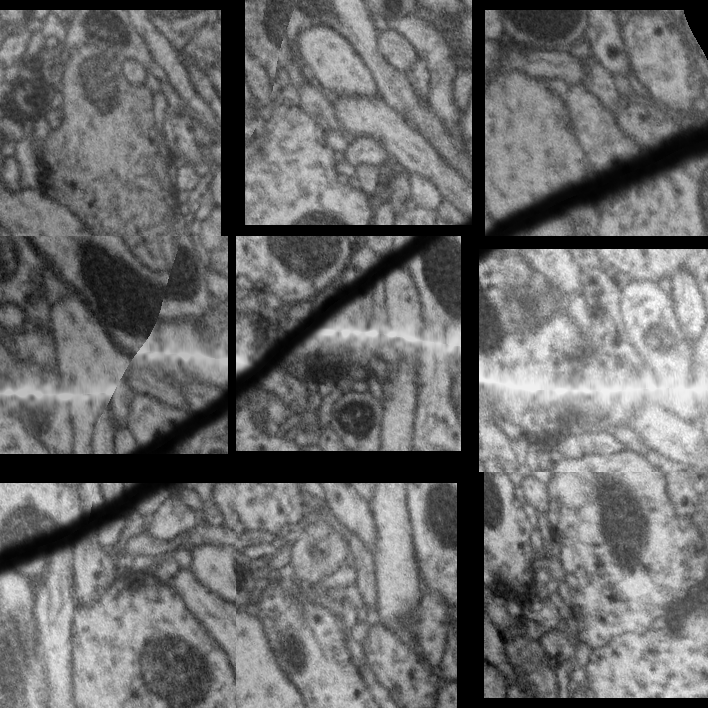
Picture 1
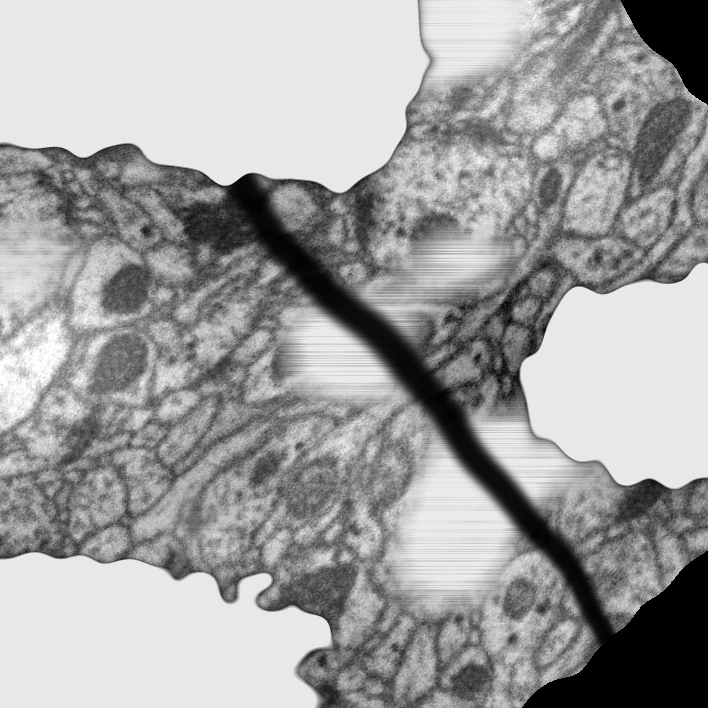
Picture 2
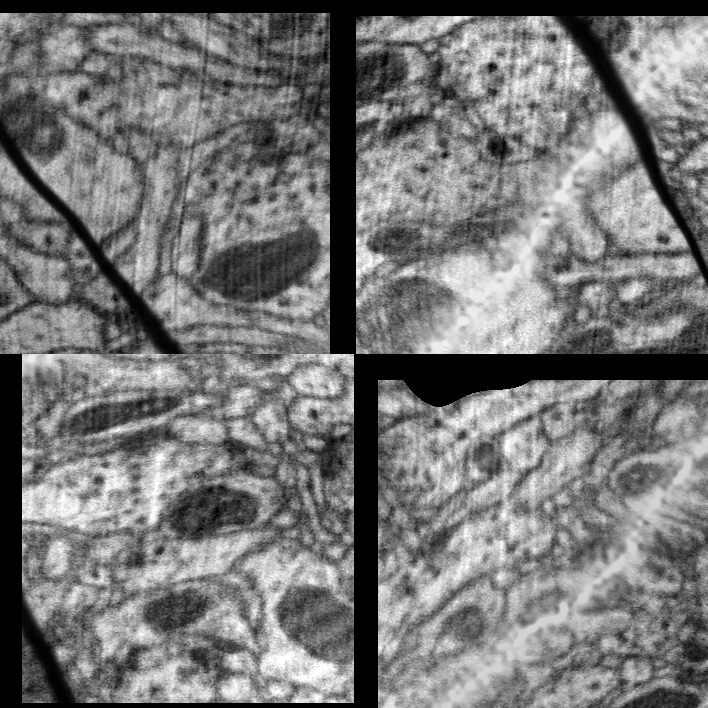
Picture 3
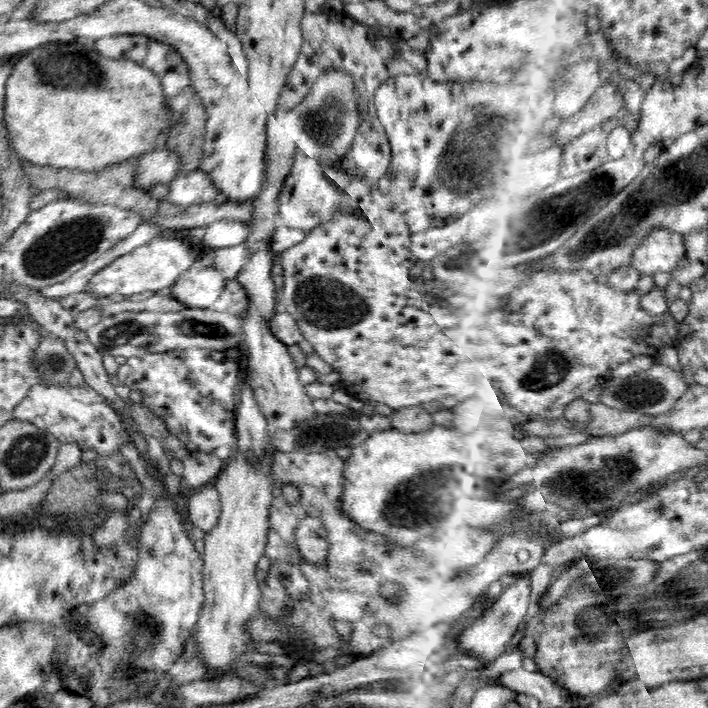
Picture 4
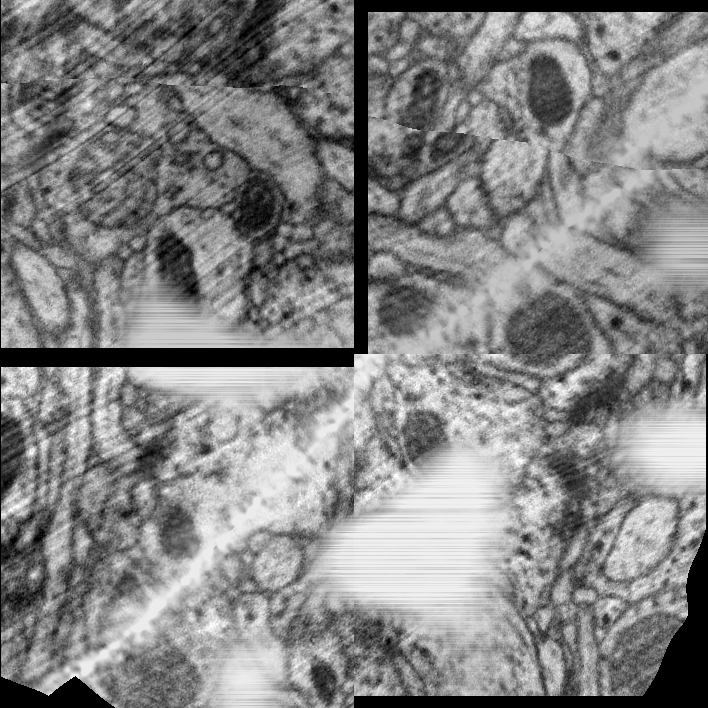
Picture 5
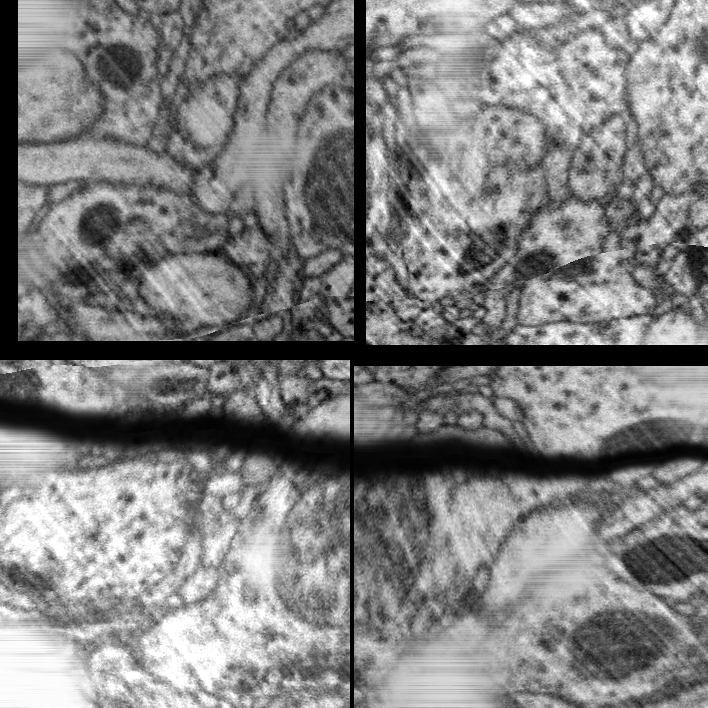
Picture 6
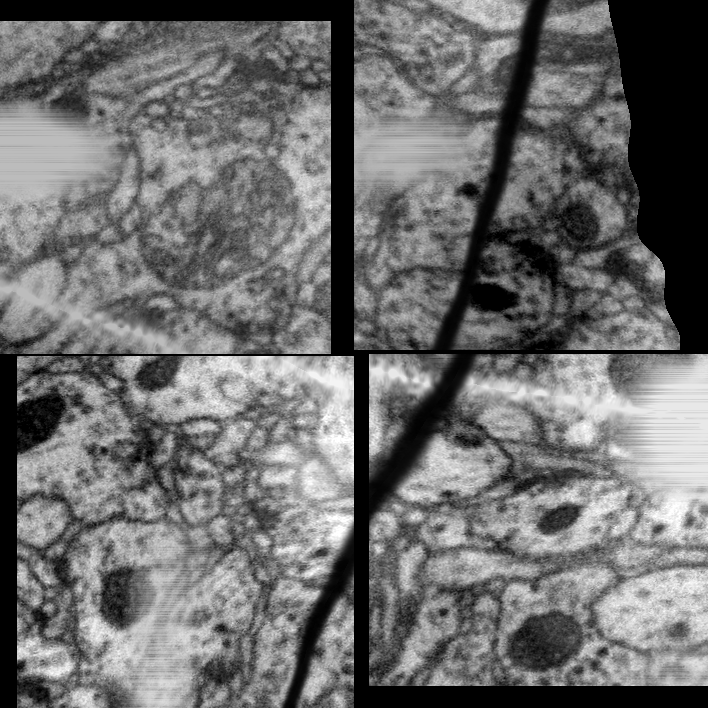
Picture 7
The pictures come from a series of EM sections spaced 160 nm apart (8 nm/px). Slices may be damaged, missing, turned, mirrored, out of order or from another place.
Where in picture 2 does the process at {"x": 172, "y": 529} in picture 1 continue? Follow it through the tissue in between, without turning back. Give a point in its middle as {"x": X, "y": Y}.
{"x": 172, "y": 227}

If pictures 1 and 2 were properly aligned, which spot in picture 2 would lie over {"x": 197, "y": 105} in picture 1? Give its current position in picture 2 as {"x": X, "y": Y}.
{"x": 579, "y": 83}

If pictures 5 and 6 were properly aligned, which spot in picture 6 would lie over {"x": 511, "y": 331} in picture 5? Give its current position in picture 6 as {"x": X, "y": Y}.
{"x": 341, "y": 228}

